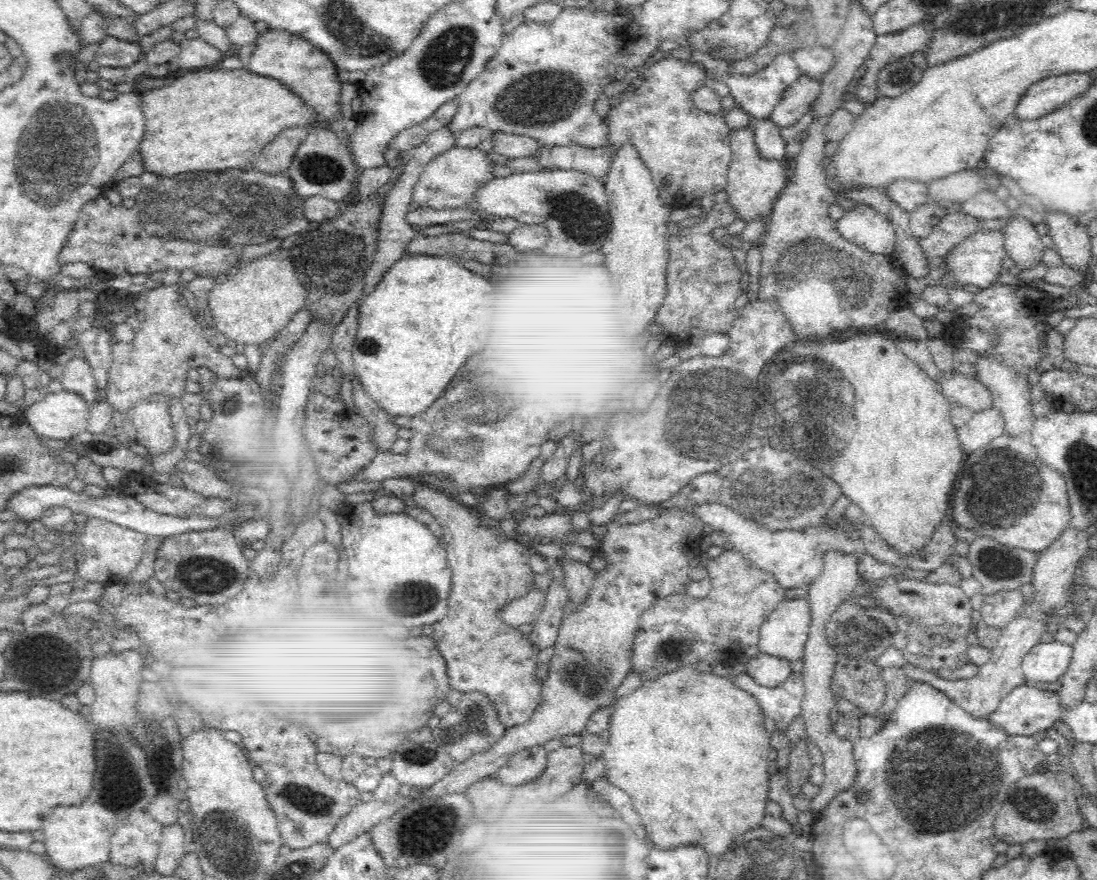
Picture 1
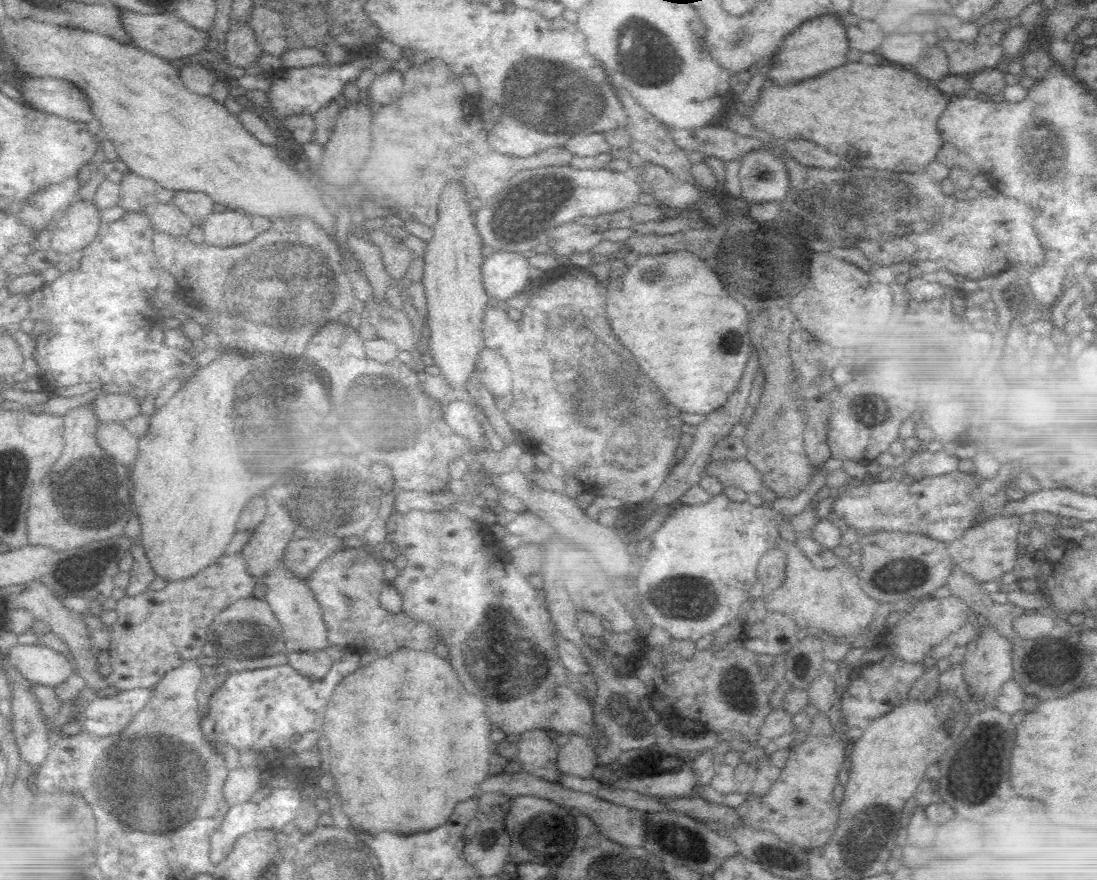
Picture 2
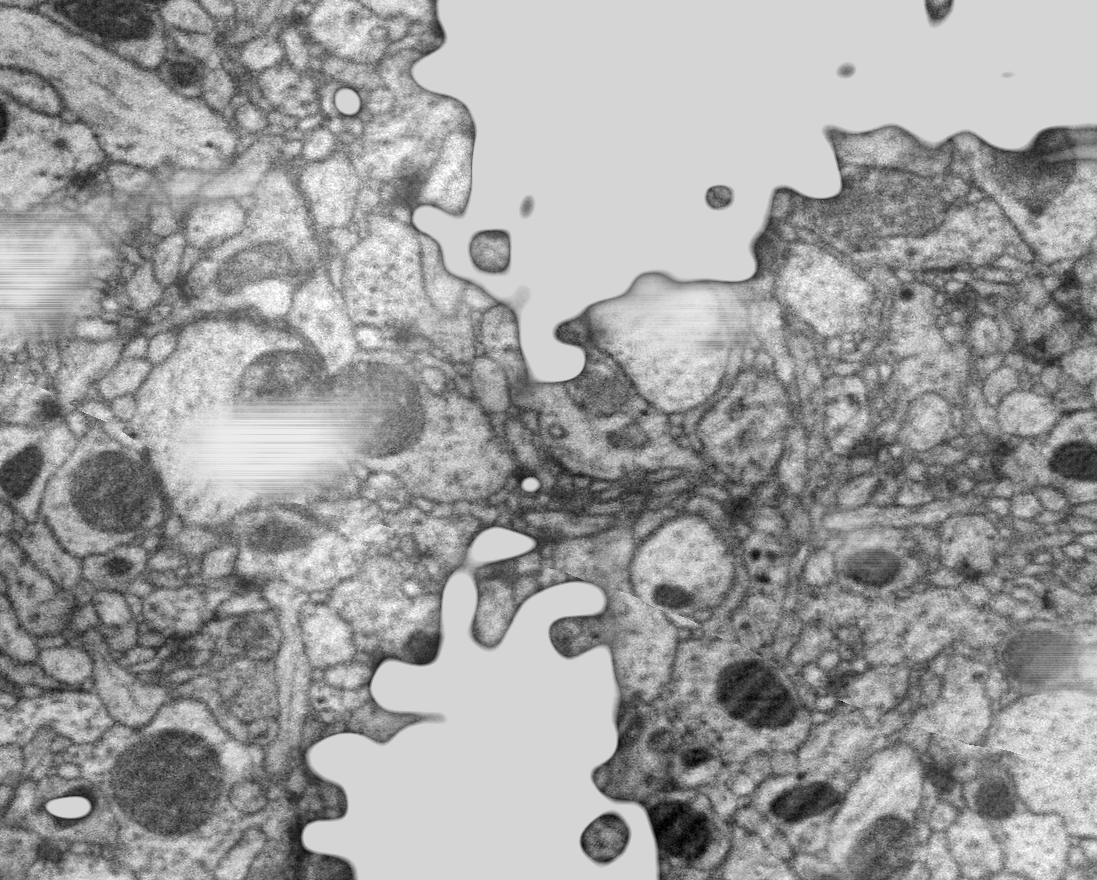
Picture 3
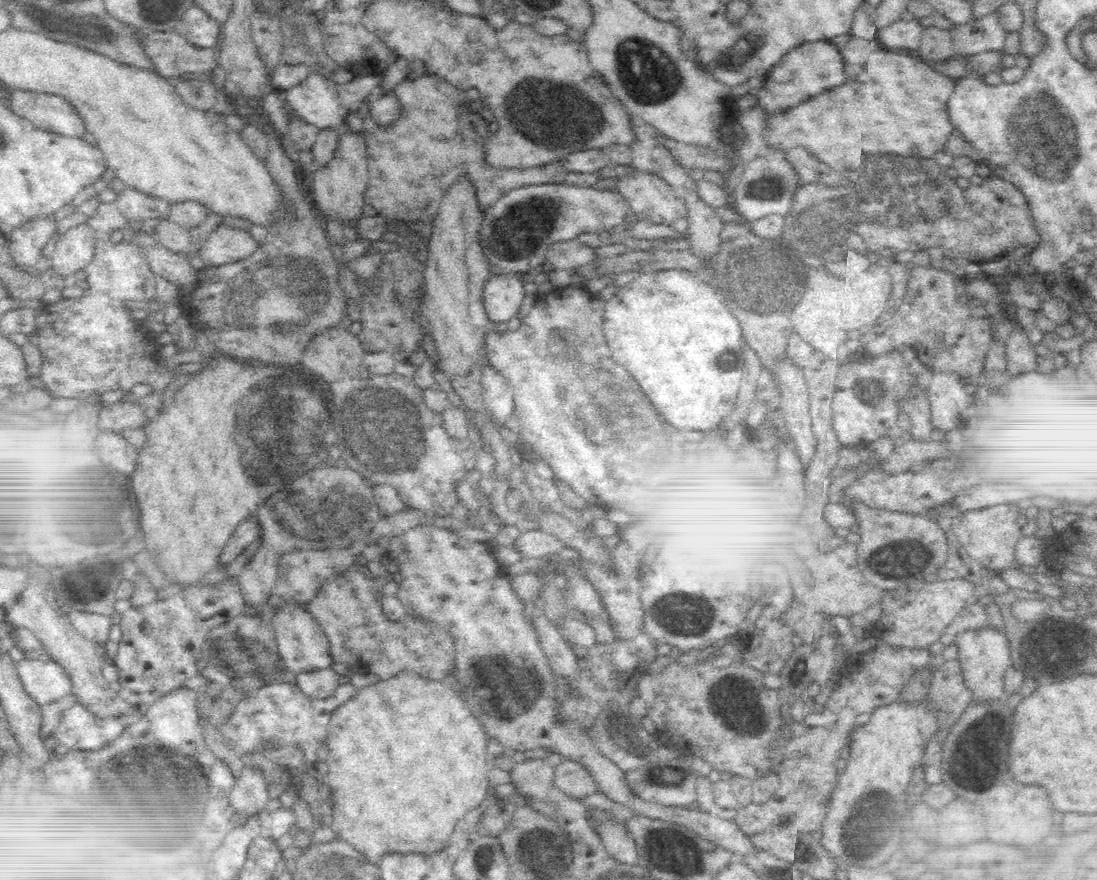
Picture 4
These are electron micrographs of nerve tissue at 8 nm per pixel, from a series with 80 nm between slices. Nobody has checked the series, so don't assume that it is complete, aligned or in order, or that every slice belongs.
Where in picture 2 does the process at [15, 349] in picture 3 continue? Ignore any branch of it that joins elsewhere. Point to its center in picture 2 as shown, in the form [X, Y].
[0, 356]

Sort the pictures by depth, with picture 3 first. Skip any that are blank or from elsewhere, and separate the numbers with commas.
3, 1, 4, 2

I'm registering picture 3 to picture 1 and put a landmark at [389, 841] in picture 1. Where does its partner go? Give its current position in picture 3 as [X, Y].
[720, 846]

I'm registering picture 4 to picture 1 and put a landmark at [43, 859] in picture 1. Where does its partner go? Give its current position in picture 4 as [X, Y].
[1055, 843]

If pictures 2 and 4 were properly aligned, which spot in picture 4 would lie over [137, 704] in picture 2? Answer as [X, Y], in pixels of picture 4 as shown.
[135, 720]

